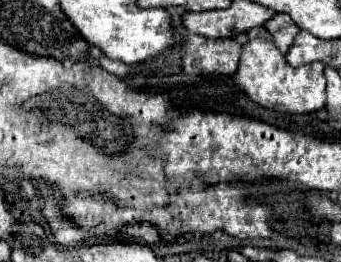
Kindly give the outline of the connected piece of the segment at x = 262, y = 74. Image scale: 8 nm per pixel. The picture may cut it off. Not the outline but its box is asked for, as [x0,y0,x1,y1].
[235,38,325,114]

